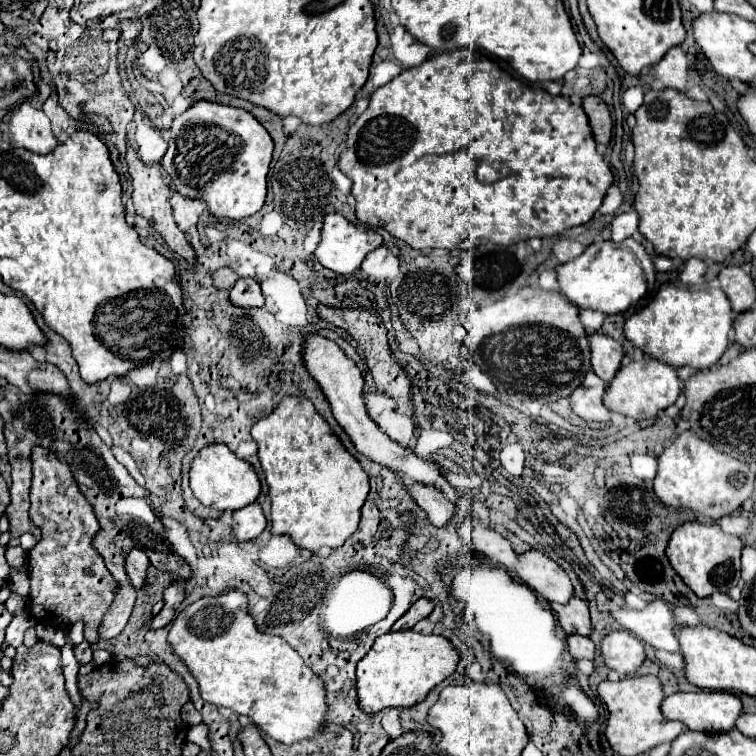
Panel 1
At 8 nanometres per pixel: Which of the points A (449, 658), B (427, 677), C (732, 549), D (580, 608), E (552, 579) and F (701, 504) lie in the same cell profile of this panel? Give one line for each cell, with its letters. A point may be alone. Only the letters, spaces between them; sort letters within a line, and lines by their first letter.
A B
C
D
E
F

